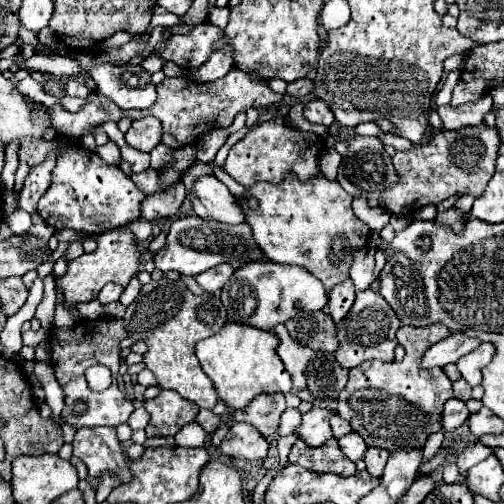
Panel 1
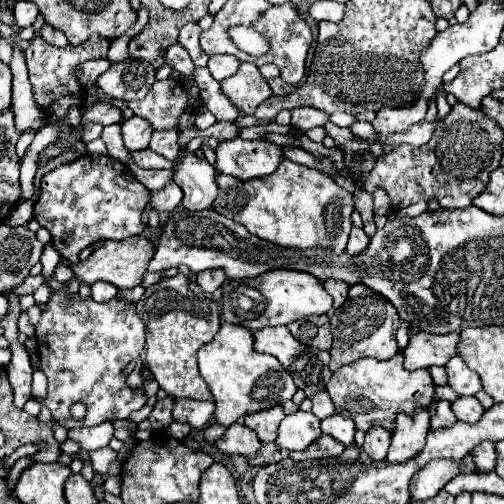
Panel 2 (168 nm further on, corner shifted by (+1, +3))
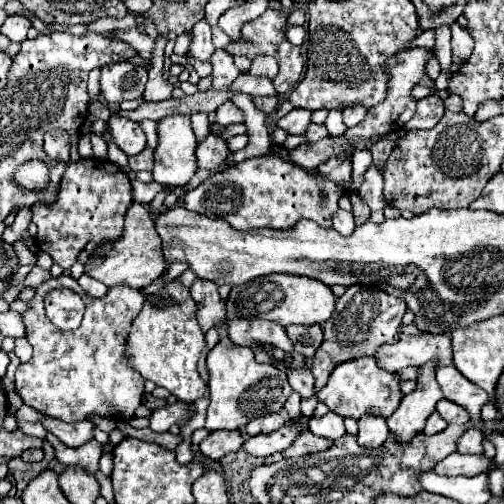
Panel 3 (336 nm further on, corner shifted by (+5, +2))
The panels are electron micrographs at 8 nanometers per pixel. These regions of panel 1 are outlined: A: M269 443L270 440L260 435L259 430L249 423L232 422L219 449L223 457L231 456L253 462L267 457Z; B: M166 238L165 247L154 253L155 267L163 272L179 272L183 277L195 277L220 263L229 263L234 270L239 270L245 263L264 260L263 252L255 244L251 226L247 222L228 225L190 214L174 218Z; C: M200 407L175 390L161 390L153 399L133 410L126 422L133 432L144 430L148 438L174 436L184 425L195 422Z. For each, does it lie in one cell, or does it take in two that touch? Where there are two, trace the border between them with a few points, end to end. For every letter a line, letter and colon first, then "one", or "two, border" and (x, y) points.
A: one
B: one
C: two, border (142, 406), (149, 415), (144, 430)

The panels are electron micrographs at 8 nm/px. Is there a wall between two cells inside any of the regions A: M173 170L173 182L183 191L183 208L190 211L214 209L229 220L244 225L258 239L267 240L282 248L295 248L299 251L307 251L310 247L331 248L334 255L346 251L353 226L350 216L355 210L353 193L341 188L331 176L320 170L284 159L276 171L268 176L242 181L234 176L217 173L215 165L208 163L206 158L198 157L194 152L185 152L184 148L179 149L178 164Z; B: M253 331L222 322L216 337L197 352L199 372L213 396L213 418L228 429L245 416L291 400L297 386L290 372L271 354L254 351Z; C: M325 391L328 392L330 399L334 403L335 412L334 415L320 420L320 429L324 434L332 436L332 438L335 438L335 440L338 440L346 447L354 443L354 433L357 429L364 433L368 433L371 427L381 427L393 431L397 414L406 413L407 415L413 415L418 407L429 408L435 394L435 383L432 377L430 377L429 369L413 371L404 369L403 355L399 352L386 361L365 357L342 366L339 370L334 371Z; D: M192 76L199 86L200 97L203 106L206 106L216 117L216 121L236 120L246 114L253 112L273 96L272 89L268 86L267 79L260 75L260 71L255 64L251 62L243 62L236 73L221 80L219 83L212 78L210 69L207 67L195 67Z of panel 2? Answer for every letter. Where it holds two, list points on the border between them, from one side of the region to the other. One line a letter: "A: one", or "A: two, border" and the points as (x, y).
A: two, border (217, 173), (215, 176), (217, 194), (212, 202), (213, 208)
B: one
C: two, border (335, 411), (348, 417), (357, 428)
D: two, border (219, 82), (221, 91), (245, 114)

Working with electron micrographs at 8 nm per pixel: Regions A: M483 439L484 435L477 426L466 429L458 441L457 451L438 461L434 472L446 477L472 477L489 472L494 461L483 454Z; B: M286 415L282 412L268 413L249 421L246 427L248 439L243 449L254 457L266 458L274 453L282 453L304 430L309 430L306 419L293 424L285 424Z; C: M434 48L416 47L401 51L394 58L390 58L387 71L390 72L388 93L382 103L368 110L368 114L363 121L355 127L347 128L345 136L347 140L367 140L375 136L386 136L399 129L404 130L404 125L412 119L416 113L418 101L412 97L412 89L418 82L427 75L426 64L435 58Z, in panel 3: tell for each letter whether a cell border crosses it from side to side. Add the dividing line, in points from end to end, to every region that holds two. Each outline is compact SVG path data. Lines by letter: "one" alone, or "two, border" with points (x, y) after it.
A: two, border (457, 449), (462, 453), (482, 454)
B: two, border (285, 424), (270, 432), (250, 437)
C: one

